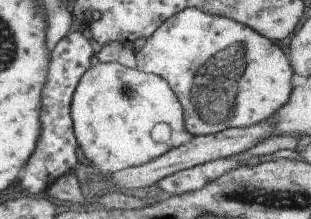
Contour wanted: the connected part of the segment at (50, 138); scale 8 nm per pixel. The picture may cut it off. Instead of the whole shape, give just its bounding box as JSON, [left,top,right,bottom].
[20,31,97,195]

